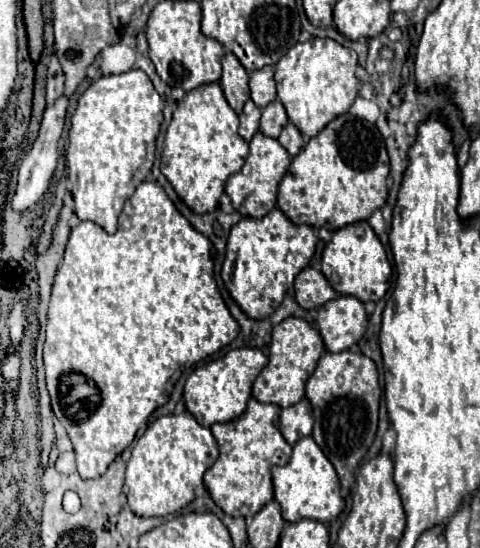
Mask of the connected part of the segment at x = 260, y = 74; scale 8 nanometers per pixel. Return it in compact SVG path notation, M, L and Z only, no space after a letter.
M265 66L261 70L251 72L249 88L251 88L251 100L259 108L265 108L267 104L271 104L277 98L277 94L275 94L275 80L273 80L273 68Z

